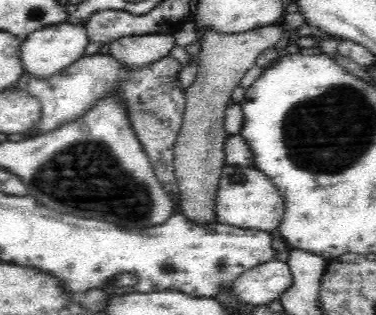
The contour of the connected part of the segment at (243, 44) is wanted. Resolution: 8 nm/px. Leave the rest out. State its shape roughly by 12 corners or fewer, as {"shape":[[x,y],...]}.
{"shape":[[283,28],[201,36],[172,164],[179,210],[217,220],[231,92]]}

